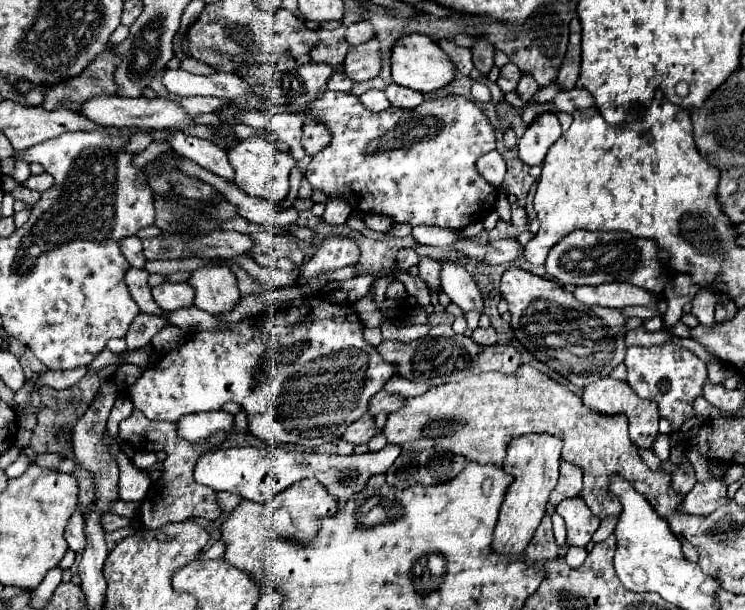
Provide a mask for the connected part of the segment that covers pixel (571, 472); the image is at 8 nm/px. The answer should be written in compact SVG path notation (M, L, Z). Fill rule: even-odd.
M561 461L561 475L559 475L559 483L553 489L549 503L557 505L563 499L569 497L577 497L581 491L581 469L577 465L571 465L567 461Z

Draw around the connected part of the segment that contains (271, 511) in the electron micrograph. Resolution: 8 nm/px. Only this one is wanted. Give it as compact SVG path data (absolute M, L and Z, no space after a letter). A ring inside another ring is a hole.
M303 479L287 487L279 495L275 495L275 499L263 505L243 499L221 523L221 541L225 543L223 559L241 571L247 571L259 583L265 577L261 553L267 547L267 543L271 543L277 537L307 541L319 529L317 519L333 515L335 511L337 511L337 501L331 495L327 495L327 491L321 487L317 479Z

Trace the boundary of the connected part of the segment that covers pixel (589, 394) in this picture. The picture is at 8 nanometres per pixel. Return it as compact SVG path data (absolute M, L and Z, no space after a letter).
M611 377L599 379L599 383L591 383L591 387L585 387L583 391L583 403L599 413L607 413L607 415L615 415L615 413L625 413L629 419L629 435L631 441L637 447L649 449L657 437L657 423L659 423L659 411L657 411L657 403L647 401L647 399L639 399L633 391L633 387L625 381L615 381Z

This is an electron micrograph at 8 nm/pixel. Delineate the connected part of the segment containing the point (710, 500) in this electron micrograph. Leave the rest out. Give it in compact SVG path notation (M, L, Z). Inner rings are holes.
M709 479L705 483L697 483L691 489L691 493L683 497L677 511L707 517L725 503L727 503L727 485L721 483L719 479Z

